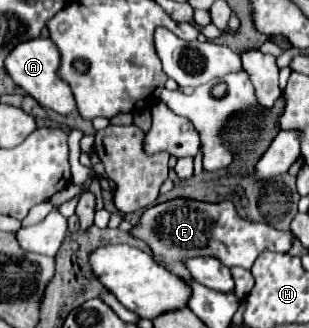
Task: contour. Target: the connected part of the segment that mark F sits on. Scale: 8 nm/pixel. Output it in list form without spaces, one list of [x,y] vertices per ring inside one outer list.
[[[173,199],[167,203],[153,205],[143,211],[139,225],[133,229],[133,235],[147,241],[151,251],[157,257],[161,257],[175,275],[181,275],[187,281],[191,279],[191,275],[181,263],[181,259],[185,257],[211,255],[217,257],[227,267],[239,265],[243,269],[251,269],[253,261],[265,249],[277,251],[277,231],[271,225],[241,219],[229,201],[203,203],[203,201]]]

